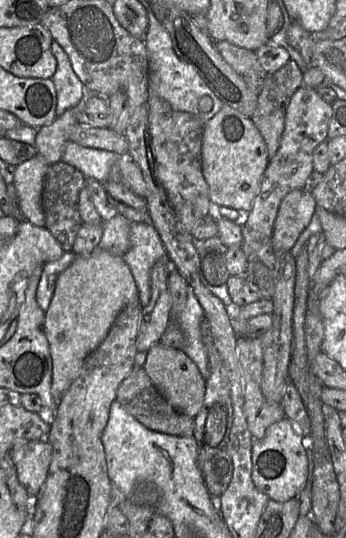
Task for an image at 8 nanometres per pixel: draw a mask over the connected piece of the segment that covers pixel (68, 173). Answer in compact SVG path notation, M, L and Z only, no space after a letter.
M63 161L50 164L45 176L42 191L45 227L58 240L64 252L72 252L76 235L83 224L78 209L78 200L85 183L84 174Z

